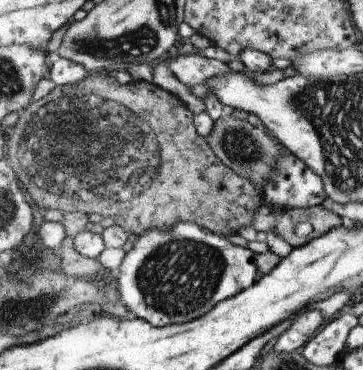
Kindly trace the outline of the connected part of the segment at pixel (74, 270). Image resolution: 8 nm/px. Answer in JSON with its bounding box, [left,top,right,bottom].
[58,237,106,277]

